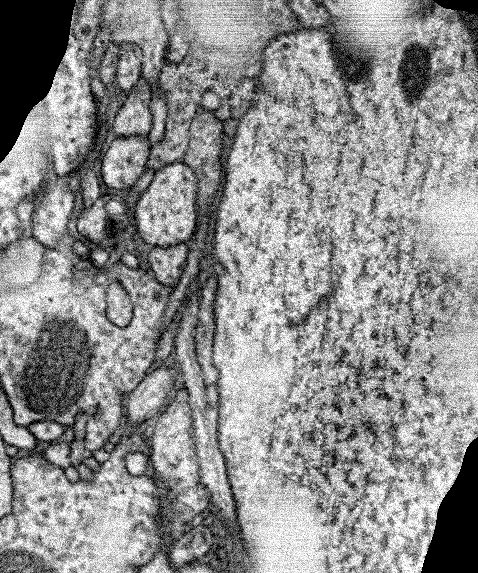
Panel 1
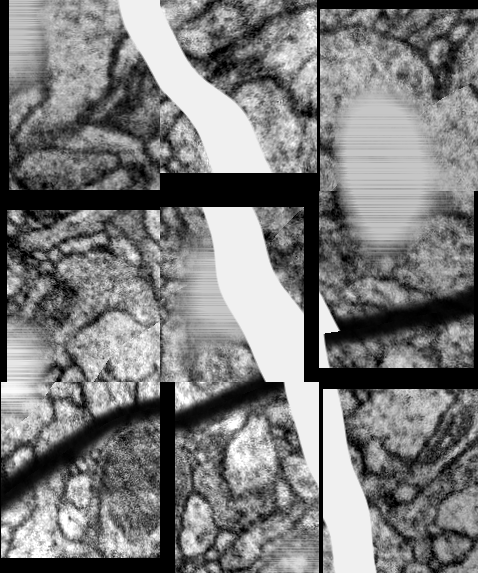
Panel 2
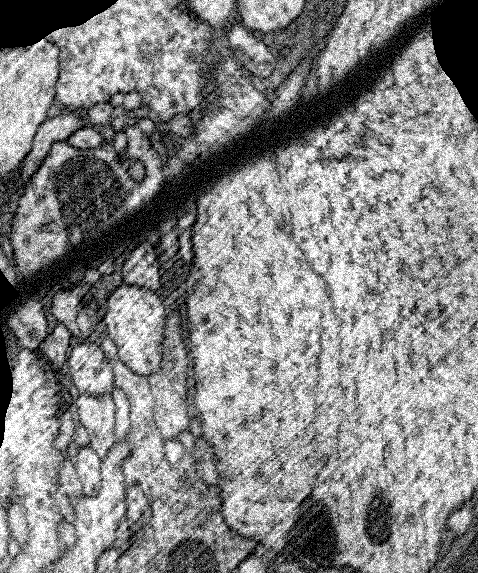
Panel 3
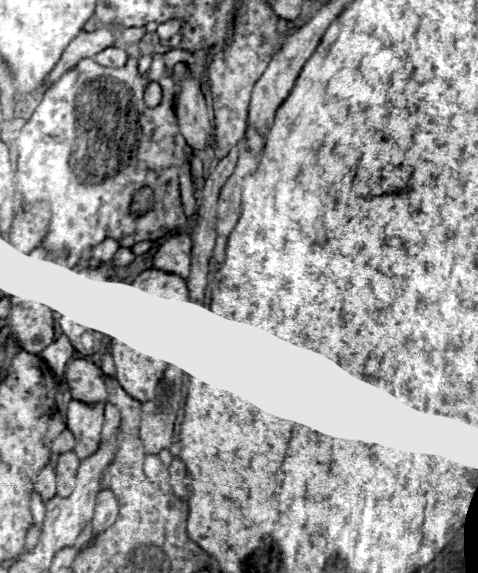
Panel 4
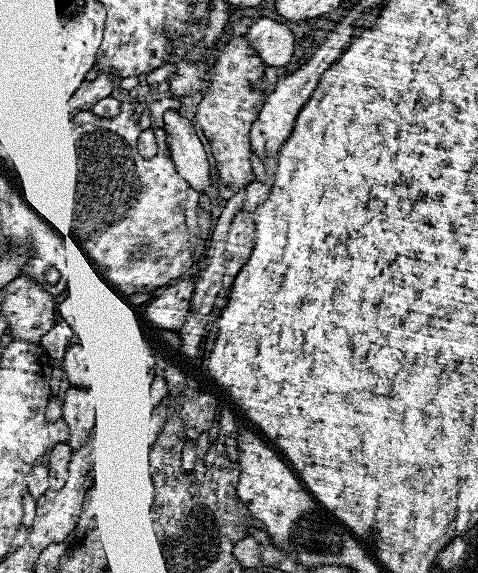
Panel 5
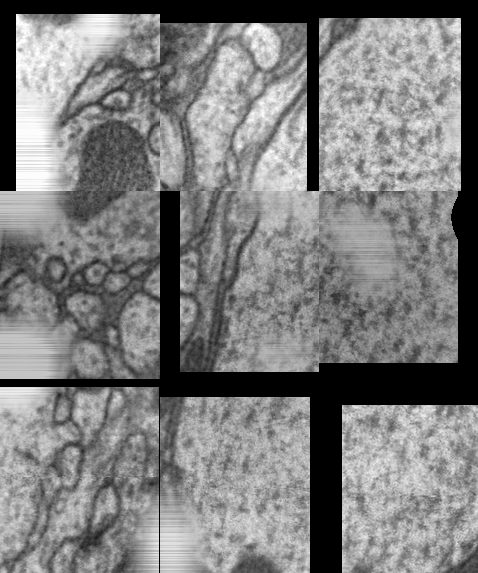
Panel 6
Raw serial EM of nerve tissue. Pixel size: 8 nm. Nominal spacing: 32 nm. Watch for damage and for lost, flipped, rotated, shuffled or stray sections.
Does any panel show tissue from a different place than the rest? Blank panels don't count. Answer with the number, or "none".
2

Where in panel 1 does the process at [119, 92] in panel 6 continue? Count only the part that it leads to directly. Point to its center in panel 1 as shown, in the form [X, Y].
[47, 431]

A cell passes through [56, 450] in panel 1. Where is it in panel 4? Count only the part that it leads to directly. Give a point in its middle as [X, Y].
[132, 35]

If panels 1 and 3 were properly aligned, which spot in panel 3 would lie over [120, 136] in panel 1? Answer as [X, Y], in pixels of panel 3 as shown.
[85, 398]

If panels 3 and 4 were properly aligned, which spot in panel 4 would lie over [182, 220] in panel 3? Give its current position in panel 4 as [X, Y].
[221, 224]

